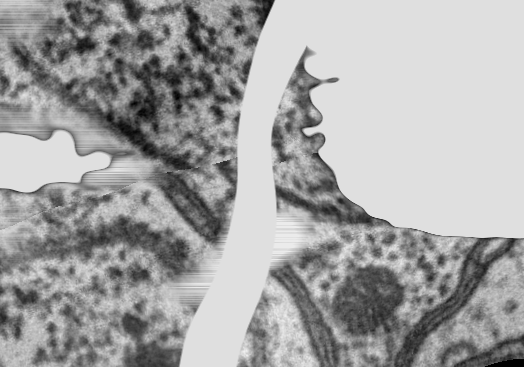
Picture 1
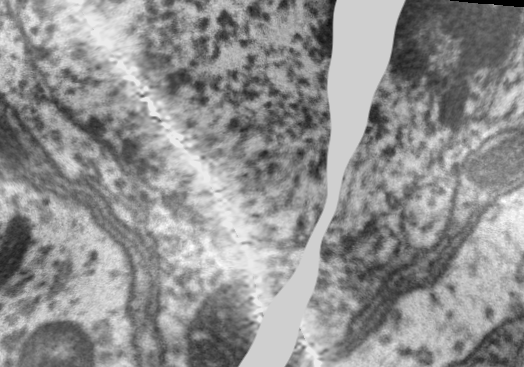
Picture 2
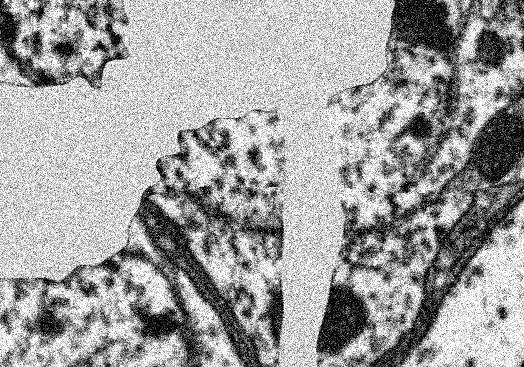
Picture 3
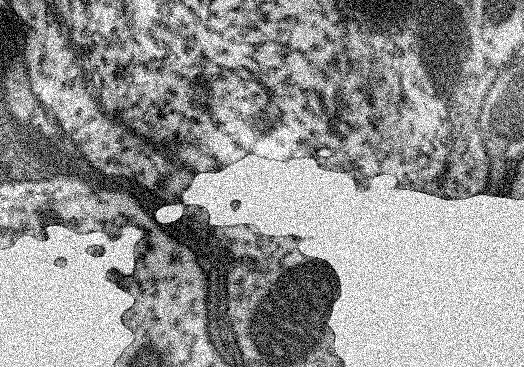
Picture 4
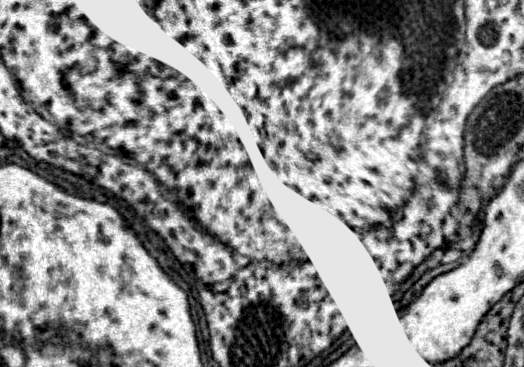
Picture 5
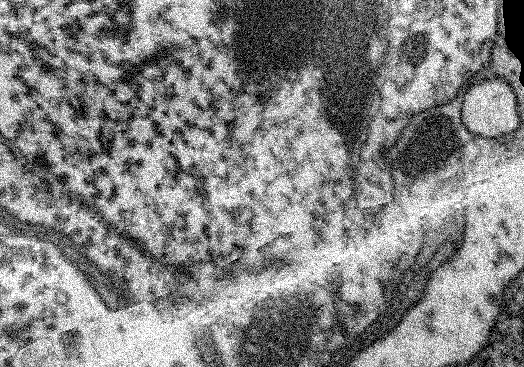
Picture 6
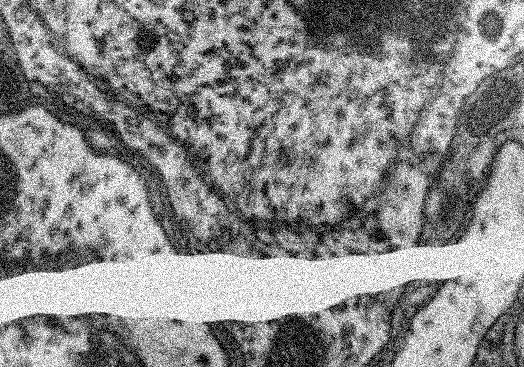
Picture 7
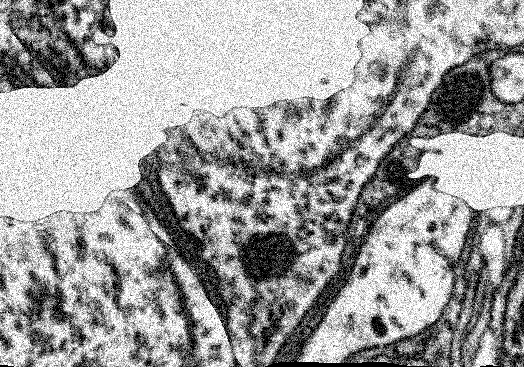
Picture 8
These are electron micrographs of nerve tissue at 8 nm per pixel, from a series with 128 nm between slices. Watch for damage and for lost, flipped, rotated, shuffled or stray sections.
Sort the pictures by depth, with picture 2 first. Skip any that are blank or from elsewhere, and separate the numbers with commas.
2, 4, 6, 5, 7, 1, 3, 8

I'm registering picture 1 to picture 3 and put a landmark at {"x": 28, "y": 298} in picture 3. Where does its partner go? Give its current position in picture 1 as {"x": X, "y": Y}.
{"x": 66, "y": 280}

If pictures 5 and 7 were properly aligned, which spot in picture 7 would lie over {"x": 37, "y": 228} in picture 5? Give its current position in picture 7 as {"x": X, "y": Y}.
{"x": 53, "y": 197}

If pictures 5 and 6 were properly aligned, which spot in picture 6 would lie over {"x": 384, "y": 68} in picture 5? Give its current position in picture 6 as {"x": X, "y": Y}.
{"x": 304, "y": 98}

